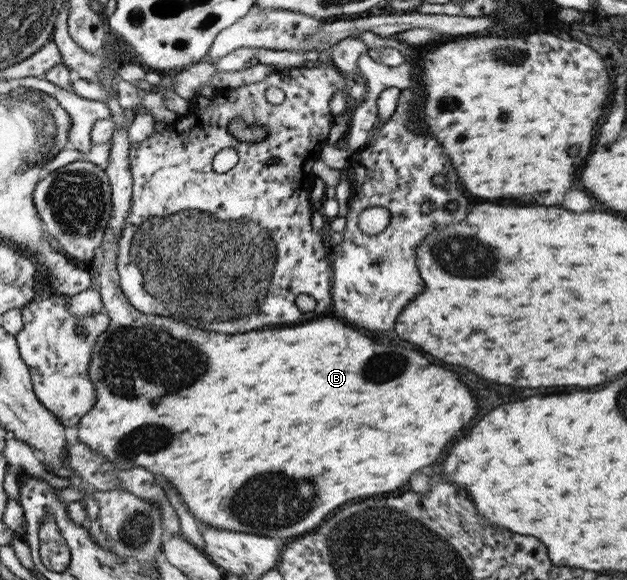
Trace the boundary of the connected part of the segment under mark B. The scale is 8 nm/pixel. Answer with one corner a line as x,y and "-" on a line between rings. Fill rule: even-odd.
108,43
106,47
106,53
103,52
103,58
105,58
105,62
107,65
103,67
103,69
99,69
99,81
97,83
101,84
103,88
107,88
109,90
109,97
105,103
107,104
107,108
111,110
111,115
109,115
109,119
114,121
118,127
114,130
112,138
109,140
111,145
109,160
105,169
103,169
106,177
108,179
108,185
110,186
110,201
112,202
111,214
107,221
107,227
105,227
105,231
103,231
103,241
101,241
100,247
98,248
98,253
96,254
96,260
93,262
91,267
93,270
97,271
96,279
94,280
93,287
97,290
99,294
102,306
103,313
108,317
109,323
107,324
107,328
97,336
95,339
95,344
91,346
91,354
89,354
89,364
87,364
87,377
89,377
89,381
91,381
91,385
93,385
93,391
95,391
95,400
91,409
87,411
87,413
83,414
79,421
76,423
77,426
77,435
78,441
81,443
85,443
89,449
93,449
95,453
99,453
99,455
103,455
115,469
131,469
131,467
143,467
143,469
147,469
147,471
151,471
155,477
159,477
159,479
163,479
163,481
169,481
169,485
177,491
177,495
181,497
181,501
185,503
185,507
187,507
189,513
191,513
192,517
195,521
201,521
203,525
209,525
209,527
215,527
215,529
227,529
227,531
239,531
239,533
249,533
253,536
259,537
268,537
273,539
294,539
295,537
299,537
299,535
303,536
303,533
307,533
307,529
313,529
313,527
317,527
323,519
327,519
335,509
339,509
341,505
345,505
345,503
349,503
349,501
357,501
357,499
363,499
363,497
371,497
371,495
381,495
381,493
387,493
387,491
393,491
393,489
397,489
397,487
401,487
405,481
407,481
407,477
413,473
413,471
417,471
417,469
421,469
421,467
425,467
425,465
431,465
439,455
441,455
441,451
443,451
443,447
445,447
445,439
447,439
447,443
459,433
459,417
461,417
461,427
475,415
475,401
473,401
473,397
469,395
469,391
467,391
467,387
463,387
459,381
457,381
457,375
453,373
453,371
449,371
449,369
443,369
441,365
439,365
439,371
435,371
435,365
433,363
429,363
427,359
423,359
413,347
409,347
407,345
407,349
403,349
403,347
389,347
389,345
379,345
379,343
375,343
373,339
369,339
363,331
361,331
361,335
359,335
359,331
357,329
351,329
351,327
347,327
347,325
343,325
341,321
335,321
335,319
319,319
319,321
309,321
309,323
303,323
303,325
297,325
297,327
287,327
287,329
269,329
269,331
251,331
251,333
239,333
239,335
231,335
231,337
227,337
227,335
223,335
223,333
213,333
213,331
202,330
199,328
193,329
190,325
185,325
185,323
179,323
179,321
175,321
175,319
169,319
169,317
161,317
153,314
145,314
137,311
126,299
125,295
123,295
121,289
119,289
119,276
117,276
116,268
115,268
115,259
117,255
117,241
119,241
119,236
121,236
121,229
125,225
125,218
129,215
130,211
130,198
131,198
131,187
132,187
132,177
131,173
128,171
128,142
126,141
126,129
128,126
124,125
123,122
123,107
117,103
117,80
113,79
113,75
109,75
109,70
113,70
113,68
117,68
117,64
115,62
115,55
112,53
112,43
-
125,433
155,433
157,437
149,437
149,435
145,435
145,437
125,437

